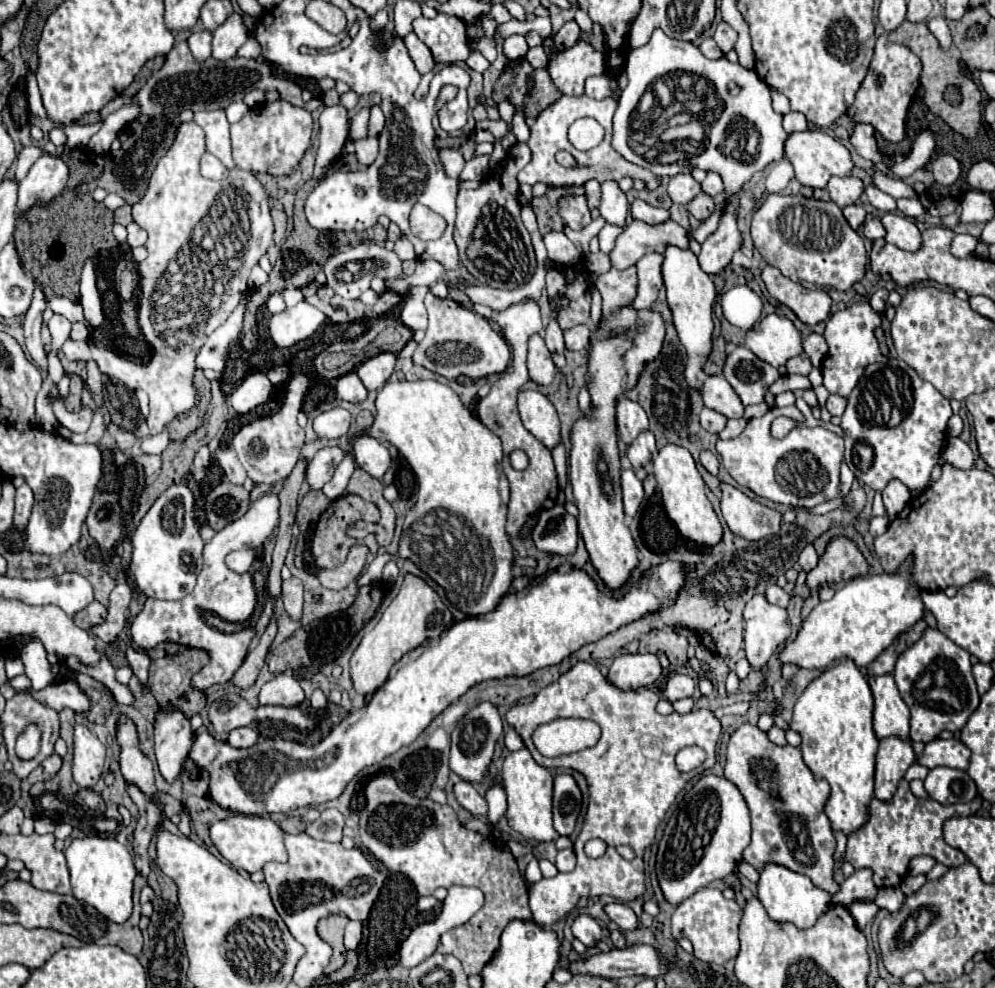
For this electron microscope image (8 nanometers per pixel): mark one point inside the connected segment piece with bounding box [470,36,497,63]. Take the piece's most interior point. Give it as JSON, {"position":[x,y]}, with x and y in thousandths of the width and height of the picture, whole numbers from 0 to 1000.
{"position":[489,47]}

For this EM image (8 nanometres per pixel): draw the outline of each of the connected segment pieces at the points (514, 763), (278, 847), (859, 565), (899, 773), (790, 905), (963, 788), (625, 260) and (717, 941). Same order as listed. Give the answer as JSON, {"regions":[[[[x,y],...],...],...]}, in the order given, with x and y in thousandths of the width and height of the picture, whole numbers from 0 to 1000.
{"regions":[[[[529,758],[511,762],[505,774],[505,790],[507,801],[511,807],[511,833],[517,841],[533,851],[559,851],[563,845],[557,841],[556,836],[556,790],[557,787],[549,776],[541,774]]],[[[231,825],[211,837],[211,849],[221,865],[231,871],[237,880],[245,880],[255,884],[263,880],[269,871],[287,871],[287,857],[285,857],[285,841],[269,827],[259,825]]],[[[840,544],[834,548],[822,572],[812,580],[810,592],[814,596],[820,596],[828,590],[838,592],[842,588],[858,586],[870,580],[872,580],[872,570],[862,558],[862,554],[850,544]]],[[[886,748],[882,764],[880,764],[880,799],[878,799],[878,807],[888,811],[888,813],[894,813],[903,790],[909,786],[911,778],[917,772],[921,772],[921,764],[917,760],[917,752],[915,750],[907,752],[907,748]]],[[[770,873],[770,878],[764,882],[762,910],[774,930],[782,934],[798,934],[802,940],[816,938],[820,930],[834,918],[834,904],[818,898],[818,894],[810,890],[810,886],[790,882],[790,878],[782,878],[780,873]]],[[[941,776],[929,788],[929,799],[935,809],[957,815],[957,813],[973,813],[981,807],[981,793],[975,788],[971,780]]],[[[675,222],[661,230],[649,230],[649,226],[635,224],[619,240],[619,248],[611,260],[617,272],[629,272],[633,268],[639,268],[639,264],[649,256],[667,256],[671,248],[691,252],[691,234]]],[[[708,898],[679,918],[675,926],[675,948],[693,950],[693,954],[697,956],[699,971],[714,975],[730,975],[734,971],[740,971],[744,963],[742,954],[744,928],[746,928],[746,918],[740,912],[730,910],[724,900]]]]}

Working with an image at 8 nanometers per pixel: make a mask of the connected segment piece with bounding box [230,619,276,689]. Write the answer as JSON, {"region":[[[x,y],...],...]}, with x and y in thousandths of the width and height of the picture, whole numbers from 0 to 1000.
{"region":[[[273,627],[271,633],[269,633],[269,637],[267,637],[265,643],[263,643],[259,655],[249,661],[245,673],[243,673],[243,675],[235,681],[235,685],[231,687],[233,693],[237,693],[237,695],[241,695],[241,697],[249,697],[249,695],[253,695],[253,693],[257,691],[257,685],[259,685],[263,673],[265,673],[265,667],[267,667],[267,661],[269,661],[269,657],[271,657],[271,651],[275,649],[275,643],[277,643],[277,629]]]}

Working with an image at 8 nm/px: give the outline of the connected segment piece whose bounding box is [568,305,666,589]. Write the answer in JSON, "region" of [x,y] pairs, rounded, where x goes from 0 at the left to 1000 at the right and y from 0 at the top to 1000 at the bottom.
{"region":[[[635,309],[625,311],[611,323],[606,322],[600,333],[599,346],[593,351],[591,359],[591,378],[593,386],[591,388],[591,398],[595,404],[595,414],[593,420],[585,420],[579,424],[575,432],[575,452],[573,452],[573,489],[577,493],[577,505],[579,513],[583,517],[581,521],[581,535],[587,544],[589,556],[593,560],[593,566],[597,574],[601,576],[601,582],[607,586],[607,590],[613,596],[621,596],[623,592],[629,590],[633,584],[633,578],[641,572],[641,558],[633,535],[627,531],[627,515],[625,515],[625,497],[623,497],[623,461],[621,461],[621,438],[619,438],[619,406],[621,400],[635,394],[647,376],[649,365],[657,365],[667,347],[667,323],[661,315],[657,313],[637,313]]]}

